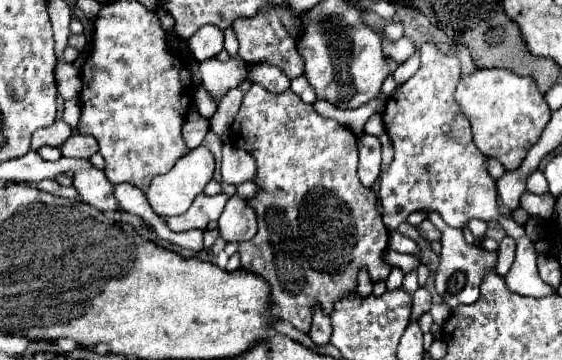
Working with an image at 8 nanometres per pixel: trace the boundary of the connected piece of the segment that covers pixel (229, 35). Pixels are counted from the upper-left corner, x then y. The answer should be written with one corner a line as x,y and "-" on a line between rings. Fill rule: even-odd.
230,28
224,30
224,48
226,48
226,52
228,52
232,58
234,58
236,52
238,52
238,38
234,36
234,32
230,32

